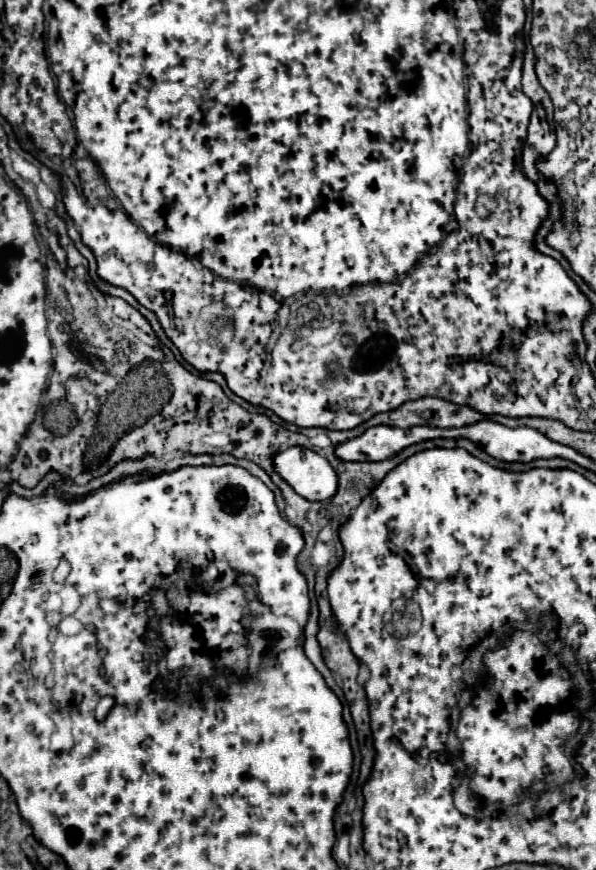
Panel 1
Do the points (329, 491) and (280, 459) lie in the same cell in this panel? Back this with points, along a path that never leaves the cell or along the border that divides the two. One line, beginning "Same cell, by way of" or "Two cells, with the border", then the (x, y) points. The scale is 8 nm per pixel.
Same cell, by way of (305, 478)

